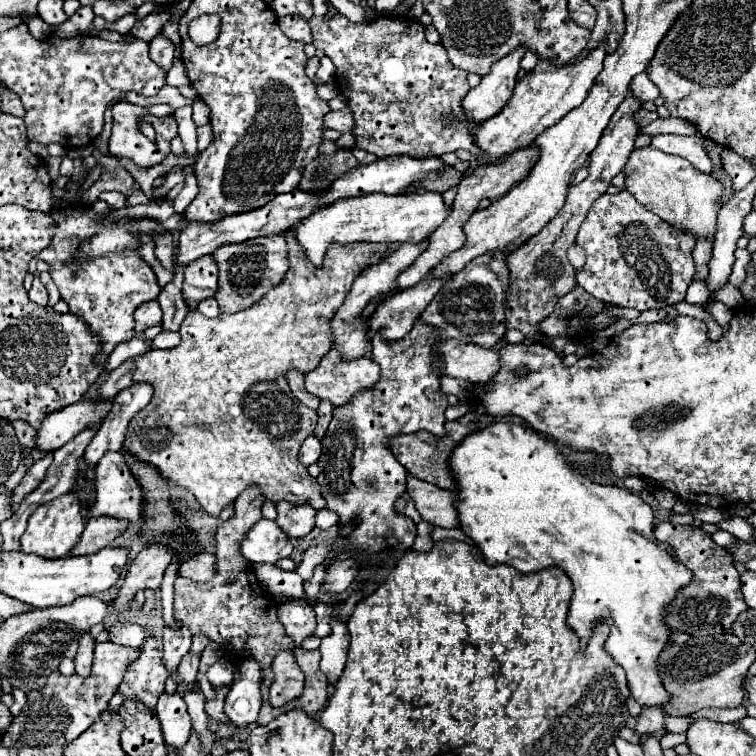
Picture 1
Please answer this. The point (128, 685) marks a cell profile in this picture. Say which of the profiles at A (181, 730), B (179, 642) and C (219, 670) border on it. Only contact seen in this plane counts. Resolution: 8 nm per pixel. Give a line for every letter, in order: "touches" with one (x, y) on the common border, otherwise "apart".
A: touches (157, 700)
B: touches (163, 664)
C: apart

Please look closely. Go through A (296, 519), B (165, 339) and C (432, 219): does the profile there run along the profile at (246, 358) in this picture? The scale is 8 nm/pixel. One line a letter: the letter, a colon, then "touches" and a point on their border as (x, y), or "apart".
A: touches (297, 503)
B: touches (170, 347)
C: touches (329, 244)

